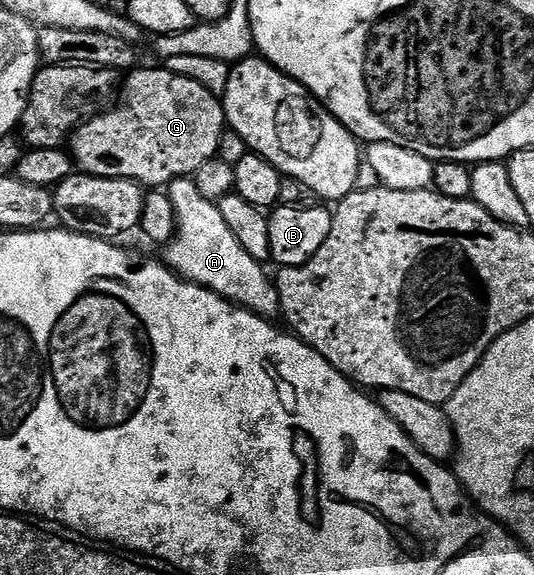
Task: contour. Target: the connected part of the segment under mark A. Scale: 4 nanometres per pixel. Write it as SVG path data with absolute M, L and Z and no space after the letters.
M195 178L176 179L166 188L176 214L176 238L163 248L163 262L181 279L197 283L216 295L230 300L238 307L275 320L281 314L280 298L273 276L264 272L265 264L250 257L242 245L238 245L234 233L222 218L219 206L210 202L198 189Z

